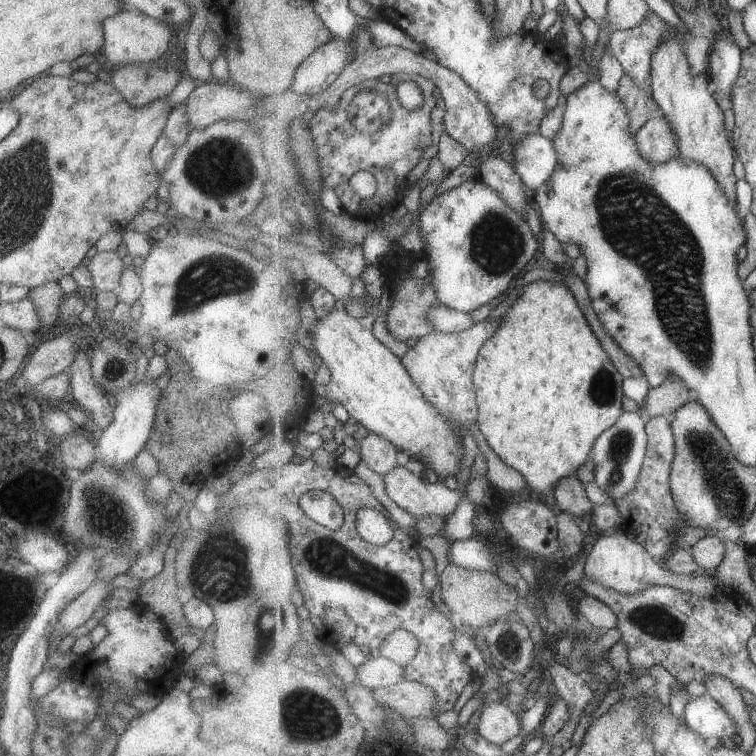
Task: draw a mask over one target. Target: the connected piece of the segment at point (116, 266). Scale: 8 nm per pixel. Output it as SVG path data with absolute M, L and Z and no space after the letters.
M116 251L92 252L88 266L93 278L93 287L98 291L117 292L122 272L126 269Z

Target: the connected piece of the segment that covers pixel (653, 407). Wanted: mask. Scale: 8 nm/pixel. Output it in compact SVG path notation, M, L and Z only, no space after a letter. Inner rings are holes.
M677 379L670 383L668 380L658 388L652 388L648 394L648 402L641 412L647 419L660 415L673 416L692 399L692 390L686 380Z

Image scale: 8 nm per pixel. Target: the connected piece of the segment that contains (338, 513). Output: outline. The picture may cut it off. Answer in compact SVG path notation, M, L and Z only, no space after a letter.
M316 489L302 497L301 505L310 518L332 530L340 530L346 522L344 506L330 491Z

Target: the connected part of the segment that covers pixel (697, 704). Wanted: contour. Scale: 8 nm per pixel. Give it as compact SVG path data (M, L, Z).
M701 689L689 698L684 716L688 726L702 734L702 738L733 738L738 734L738 724L733 715L712 696L708 690Z

